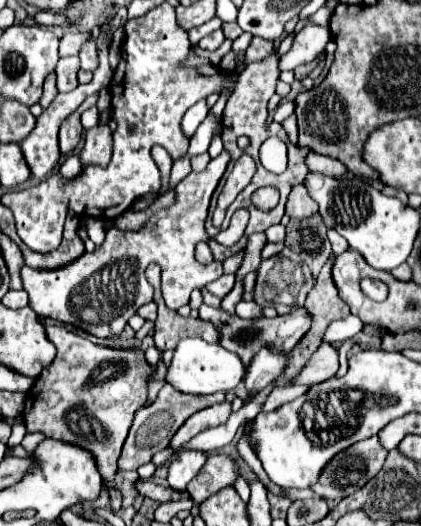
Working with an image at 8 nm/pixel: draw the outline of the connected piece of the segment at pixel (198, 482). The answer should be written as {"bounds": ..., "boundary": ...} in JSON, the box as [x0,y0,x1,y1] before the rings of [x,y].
{"bounds":[188,455,236,503],"boundary":[[[212,455],[206,459],[200,473],[188,483],[188,493],[194,503],[202,503],[222,487],[232,485],[236,479],[236,465],[228,455]]]}

